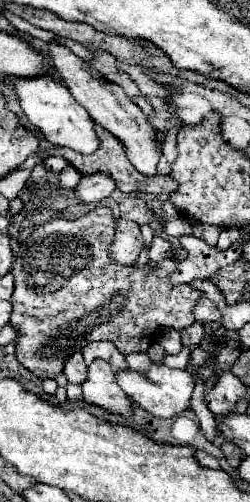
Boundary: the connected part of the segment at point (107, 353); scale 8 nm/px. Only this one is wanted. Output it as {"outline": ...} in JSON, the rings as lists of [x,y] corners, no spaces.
{"outline":[[[93,341],[89,343],[85,349],[83,349],[83,357],[85,357],[85,363],[91,365],[95,359],[103,359],[111,365],[115,365],[115,369],[119,371],[125,371],[127,369],[127,363],[125,363],[125,357],[117,351],[117,347],[109,341]]]}

